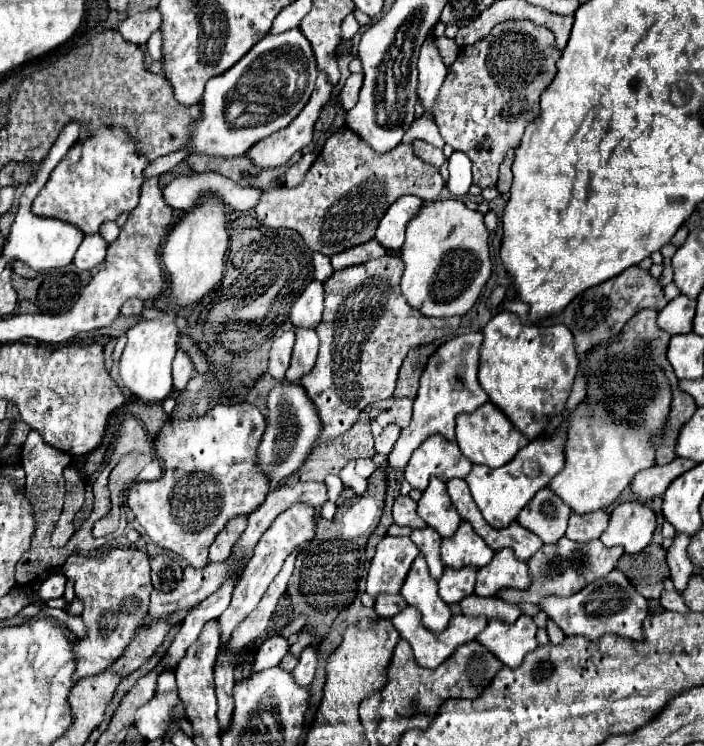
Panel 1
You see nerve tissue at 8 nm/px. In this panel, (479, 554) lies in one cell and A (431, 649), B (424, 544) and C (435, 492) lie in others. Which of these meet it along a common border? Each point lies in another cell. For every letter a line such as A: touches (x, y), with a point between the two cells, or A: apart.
A: apart
B: touches (440, 553)
C: touches (455, 531)

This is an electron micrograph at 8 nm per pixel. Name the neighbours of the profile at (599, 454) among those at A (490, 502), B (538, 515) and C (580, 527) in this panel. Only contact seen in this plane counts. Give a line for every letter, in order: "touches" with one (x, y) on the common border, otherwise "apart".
A: touches (564, 457)
B: touches (561, 498)
C: touches (587, 513)

